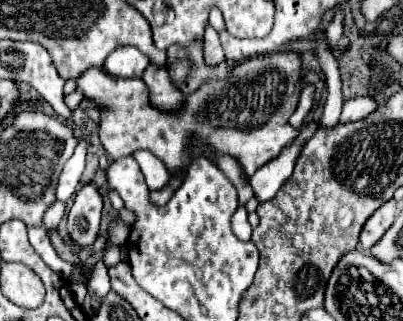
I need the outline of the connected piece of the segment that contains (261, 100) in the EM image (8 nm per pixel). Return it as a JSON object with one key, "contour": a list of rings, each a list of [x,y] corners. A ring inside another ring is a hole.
{"contour":[[[272,52],[262,54],[256,58],[250,58],[238,66],[232,66],[228,76],[224,78],[210,78],[206,80],[196,92],[186,96],[186,104],[176,112],[164,112],[152,106],[148,86],[142,78],[114,78],[104,68],[90,68],[82,78],[76,82],[88,100],[92,100],[94,108],[100,110],[100,142],[108,156],[112,160],[118,160],[122,156],[134,154],[138,150],[150,150],[156,158],[164,162],[168,172],[174,176],[178,172],[184,172],[190,162],[194,160],[190,142],[200,140],[202,144],[210,146],[216,156],[232,156],[242,168],[246,176],[252,176],[260,166],[274,160],[286,146],[294,142],[294,138],[300,134],[298,128],[290,126],[288,118],[294,114],[302,90],[302,60],[298,52]]]}

